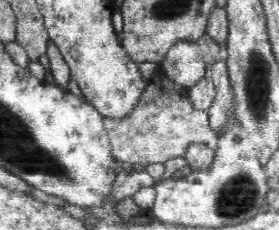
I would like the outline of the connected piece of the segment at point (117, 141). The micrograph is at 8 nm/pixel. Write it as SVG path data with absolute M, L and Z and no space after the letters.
M162 68L152 76L150 85L143 89L138 103L131 109L125 118L103 118L103 124L111 143L112 155L119 163L140 163L150 165L151 163L164 163L168 159L183 156L186 149L192 144L212 143L216 139L216 132L209 124L209 112L198 109L189 98L189 88L173 82L164 73Z

